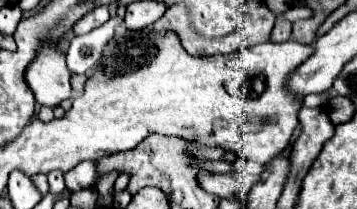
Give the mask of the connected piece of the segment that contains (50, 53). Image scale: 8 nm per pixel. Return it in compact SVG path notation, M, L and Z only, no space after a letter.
M43 44L37 50L37 58L27 66L25 80L41 106L55 108L63 100L71 98L71 72L65 64L65 54L59 44Z

